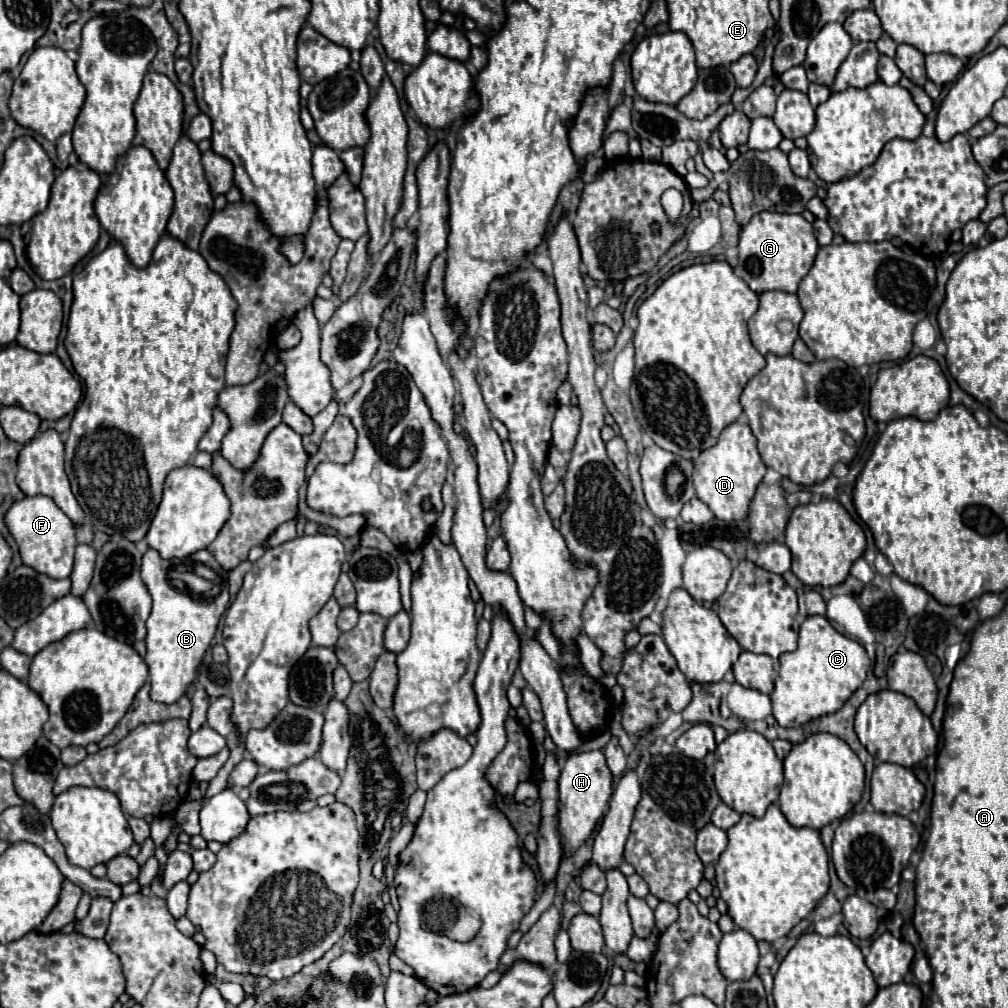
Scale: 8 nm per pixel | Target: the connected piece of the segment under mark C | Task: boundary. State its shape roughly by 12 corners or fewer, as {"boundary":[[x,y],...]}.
{"boundary":[[825,617],[801,623],[771,693],[781,727],[831,715],[869,657]]}

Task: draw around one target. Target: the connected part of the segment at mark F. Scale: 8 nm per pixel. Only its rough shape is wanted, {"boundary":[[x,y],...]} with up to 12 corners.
{"boundary":[[45,495],[15,501],[5,525],[27,567],[65,579],[75,525]]}

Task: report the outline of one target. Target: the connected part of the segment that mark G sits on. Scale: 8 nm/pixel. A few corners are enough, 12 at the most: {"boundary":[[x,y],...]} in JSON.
{"boundary":[[801,215],[741,229],[735,275],[757,295],[795,293],[819,243]]}

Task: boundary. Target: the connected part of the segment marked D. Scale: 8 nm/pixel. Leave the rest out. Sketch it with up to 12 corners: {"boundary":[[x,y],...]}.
{"boundary":[[747,423],[695,459],[693,485],[717,519],[745,519],[767,467]]}

